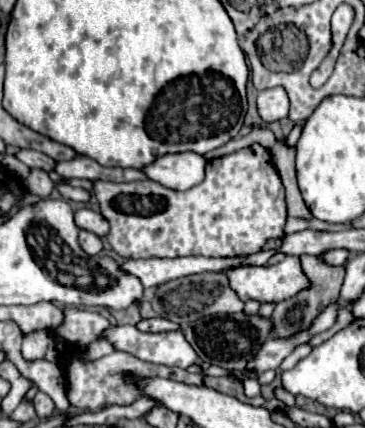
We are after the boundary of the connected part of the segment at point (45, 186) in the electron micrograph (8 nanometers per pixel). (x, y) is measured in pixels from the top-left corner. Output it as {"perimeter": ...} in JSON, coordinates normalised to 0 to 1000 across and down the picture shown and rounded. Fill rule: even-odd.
{"perimeter":[[[82,395],[77,432],[82,432],[77,446],[104,460],[132,460],[148,442],[148,423],[137,418],[137,409],[121,395]]]}

